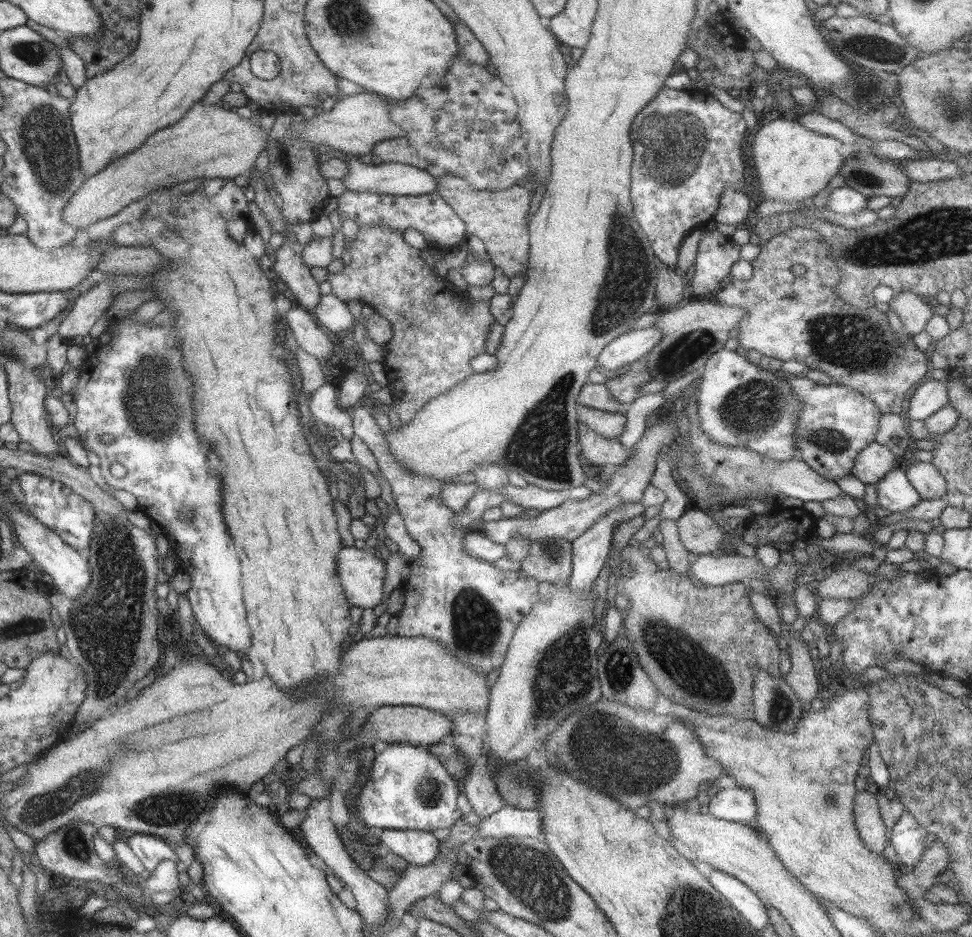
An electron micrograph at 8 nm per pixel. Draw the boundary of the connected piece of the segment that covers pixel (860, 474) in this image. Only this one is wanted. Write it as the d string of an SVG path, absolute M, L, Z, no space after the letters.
M873 441L857 454L850 474L865 484L875 484L894 466L893 462L894 454L886 446Z

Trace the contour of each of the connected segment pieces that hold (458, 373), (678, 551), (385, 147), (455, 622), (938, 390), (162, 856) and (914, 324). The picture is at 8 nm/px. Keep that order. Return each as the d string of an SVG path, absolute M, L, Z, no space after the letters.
M382 224L359 226L353 242L346 242L346 245L351 262L338 273L326 274L326 281L331 287L330 294L343 303L358 300L364 304L366 311L374 311L390 322L392 335L383 347L381 360L393 396L392 403L388 406L396 410L401 423L409 422L428 400L455 387L473 373L469 361L484 352L484 338L490 324L495 324L489 312L489 301L469 301L465 297L463 286L441 278L434 266L423 262L421 250L407 245L398 230L391 230Z
M659 520L656 534L661 536L661 547L666 554L667 565L677 574L687 576L692 555L682 546L673 520Z
M405 137L384 138L376 142L370 152L379 157L381 163L399 162L421 170L425 170L430 164L429 160L417 157Z
M360 406L349 409L352 418L353 435L358 436L375 457L380 475L389 483L393 503L401 515L408 536L419 546L419 556L409 564L410 574L401 585L404 604L398 611L397 637L425 637L437 641L443 649L455 658L474 668L479 674L497 670L504 661L507 648L516 626L531 612L538 601L537 581L527 577L521 570L505 571L469 557L463 549L463 540L470 530L461 529L455 523L455 513L441 503L440 488L443 483L431 480L429 476L416 476L397 462L386 447L383 432L371 417L371 413Z
M932 379L916 386L909 398L907 416L911 420L925 420L947 403L946 383Z
M135 833L125 840L133 854L142 862L145 870L151 872L161 860L172 860L179 864L177 872L185 876L187 867L180 863L173 846L161 838L149 834Z
M912 292L895 293L894 297L887 304L895 314L897 314L902 326L909 335L919 334L924 329L925 323L931 318L933 302Z

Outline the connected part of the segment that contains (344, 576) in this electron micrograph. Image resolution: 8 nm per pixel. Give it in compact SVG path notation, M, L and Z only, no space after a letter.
M341 547L337 552L337 581L351 607L373 608L382 597L385 562L376 551Z

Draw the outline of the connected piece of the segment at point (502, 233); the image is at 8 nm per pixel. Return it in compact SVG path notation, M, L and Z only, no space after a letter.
M442 175L436 178L435 194L438 194L462 220L466 234L481 240L490 262L509 278L524 276L528 263L528 221L525 216L533 192L527 186L515 184L500 191L473 190L459 176Z

